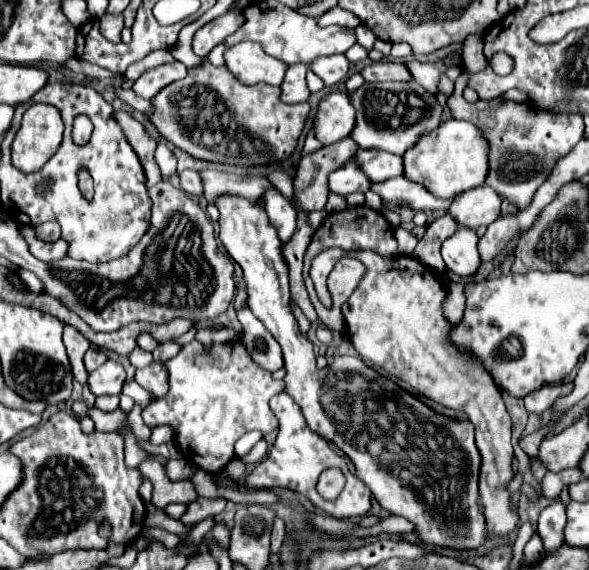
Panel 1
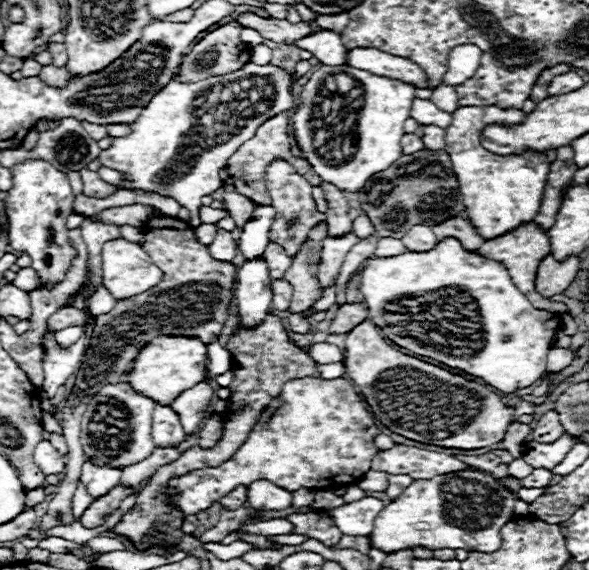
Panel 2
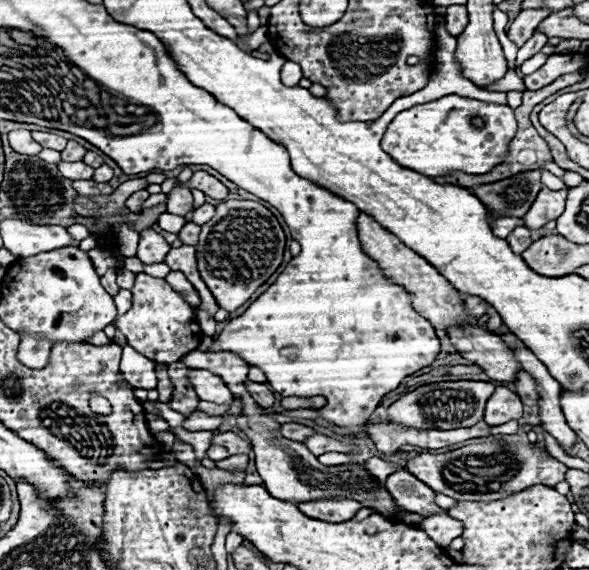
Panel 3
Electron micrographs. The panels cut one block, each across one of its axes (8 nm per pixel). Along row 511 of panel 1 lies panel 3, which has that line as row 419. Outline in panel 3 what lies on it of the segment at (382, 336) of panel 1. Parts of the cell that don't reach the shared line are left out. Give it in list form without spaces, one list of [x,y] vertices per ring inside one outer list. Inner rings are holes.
[[[498,386],[486,404],[484,422],[488,422],[490,426],[500,426],[510,420],[518,420],[520,416],[522,416],[520,398],[512,390]]]

